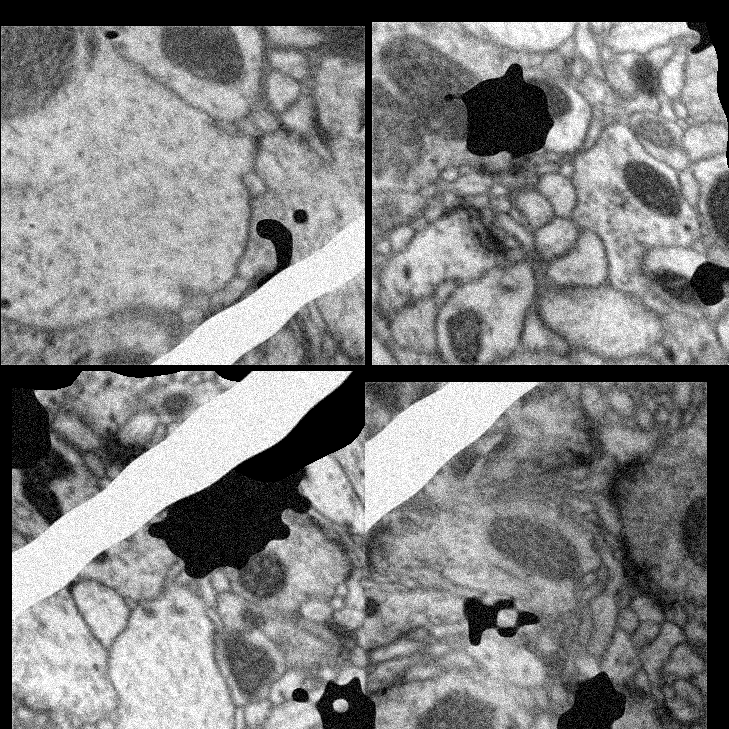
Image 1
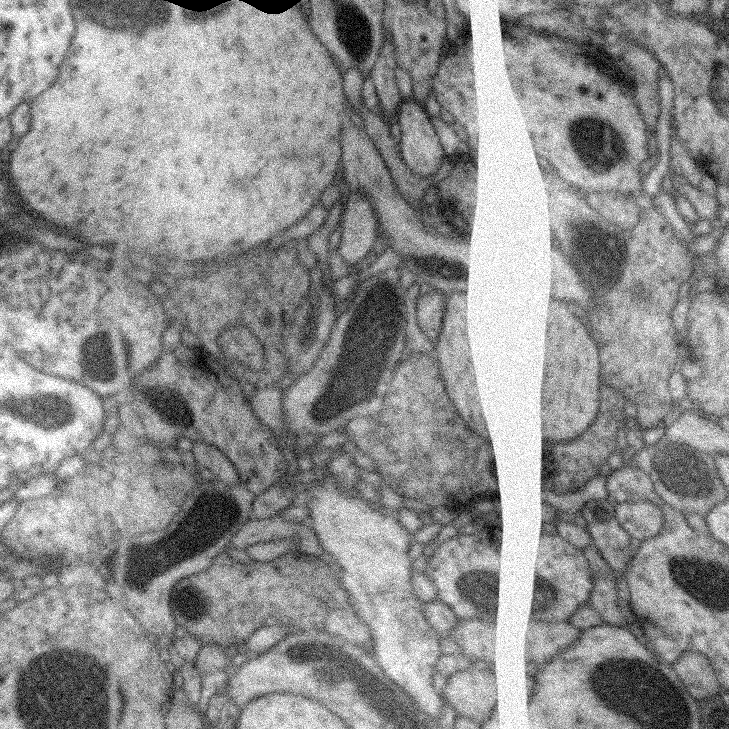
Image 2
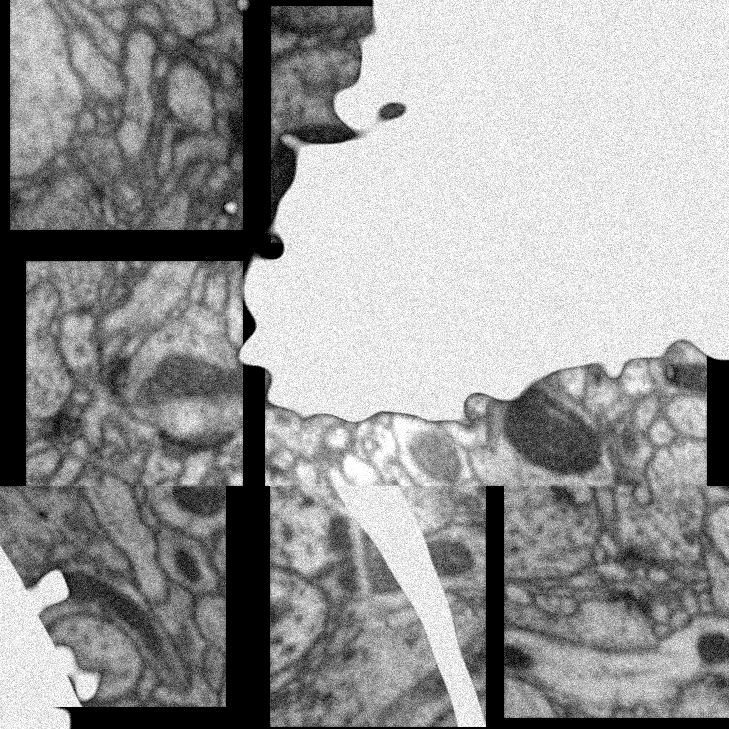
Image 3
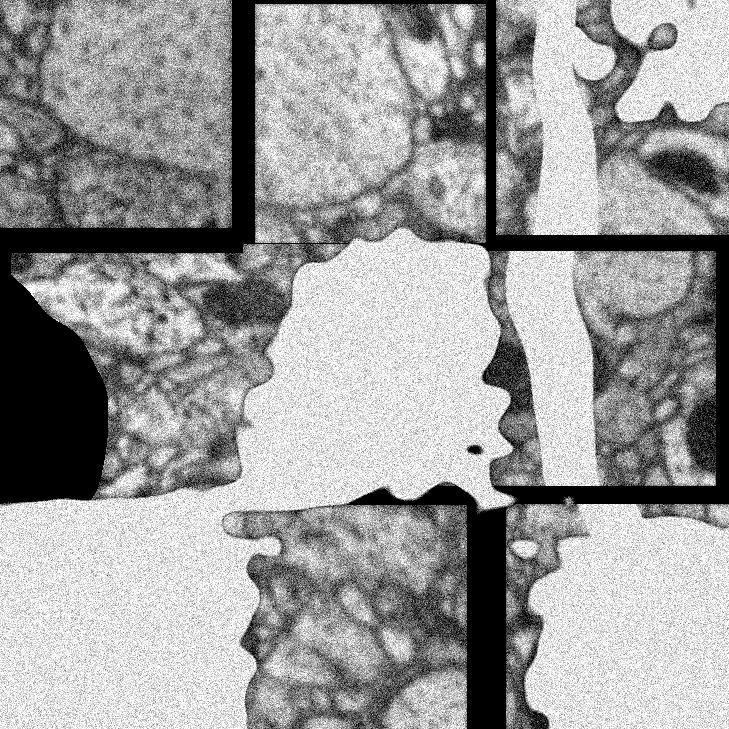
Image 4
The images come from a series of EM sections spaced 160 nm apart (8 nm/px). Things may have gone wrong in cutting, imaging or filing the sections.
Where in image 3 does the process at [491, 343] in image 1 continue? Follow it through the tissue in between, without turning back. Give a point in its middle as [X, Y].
[184, 561]

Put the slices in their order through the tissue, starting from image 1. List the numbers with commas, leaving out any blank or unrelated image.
1, 4, 3, 2

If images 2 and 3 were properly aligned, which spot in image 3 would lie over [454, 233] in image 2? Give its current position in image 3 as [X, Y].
[232, 179]

